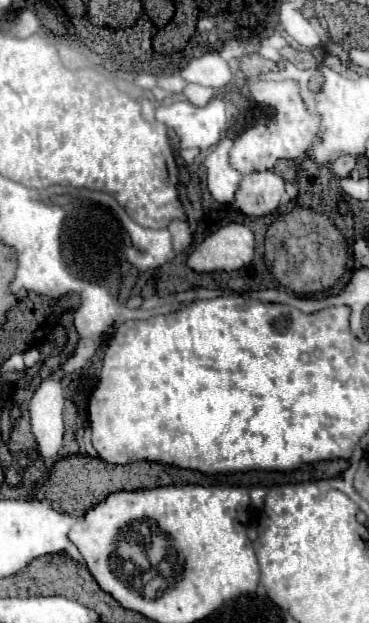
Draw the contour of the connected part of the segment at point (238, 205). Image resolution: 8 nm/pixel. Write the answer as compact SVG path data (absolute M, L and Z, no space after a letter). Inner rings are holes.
M274 170L254 172L242 178L230 206L246 216L266 216L278 210L284 196L284 180Z

